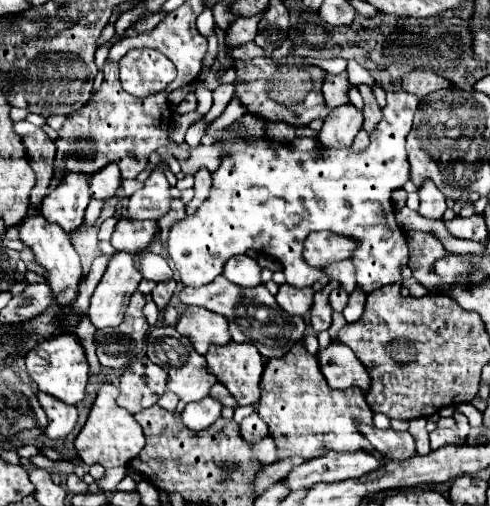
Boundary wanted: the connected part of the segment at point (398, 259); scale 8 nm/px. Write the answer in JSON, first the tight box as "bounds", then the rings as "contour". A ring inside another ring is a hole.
{"bounds":[169,93,419,291],"contour":[[[387,93],[387,105],[383,107],[383,119],[379,127],[371,133],[371,143],[363,151],[351,147],[329,149],[327,157],[315,153],[303,153],[293,149],[289,143],[263,139],[241,137],[239,131],[227,127],[223,129],[223,139],[213,145],[223,153],[221,165],[211,173],[213,185],[209,197],[193,215],[177,221],[169,229],[169,257],[179,271],[183,285],[201,287],[211,283],[217,275],[223,273],[223,263],[233,255],[243,255],[249,249],[257,249],[283,265],[285,279],[293,287],[309,287],[317,283],[327,273],[319,267],[311,267],[303,259],[303,241],[311,231],[331,231],[335,235],[353,237],[359,241],[359,251],[353,253],[351,261],[357,269],[357,285],[365,291],[377,291],[385,285],[397,283],[401,279],[401,265],[407,263],[407,245],[405,235],[395,223],[395,211],[391,203],[391,193],[397,187],[403,187],[409,179],[409,163],[405,153],[405,137],[411,131],[413,113],[419,107],[419,97],[409,93]]]}

